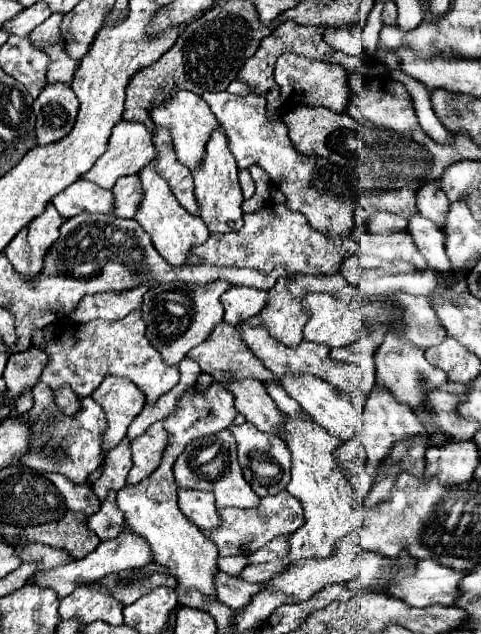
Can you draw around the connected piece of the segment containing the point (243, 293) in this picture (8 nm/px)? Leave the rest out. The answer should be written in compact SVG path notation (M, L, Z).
M231 286L223 296L221 302L225 306L223 322L237 326L251 316L257 316L261 308L267 304L267 292L251 286Z

